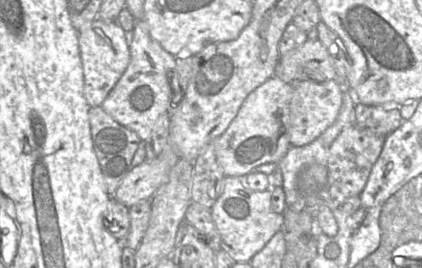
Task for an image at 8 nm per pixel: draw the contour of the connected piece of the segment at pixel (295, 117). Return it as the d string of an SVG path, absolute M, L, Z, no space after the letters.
M301 80L293 84L293 95L289 105L289 143L303 146L318 138L338 117L345 89L335 80L316 82Z

